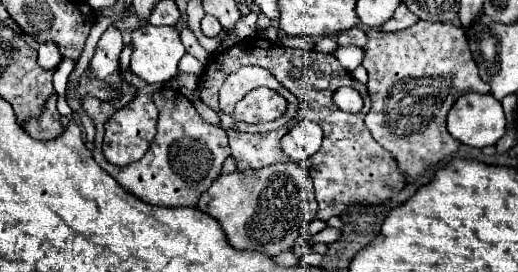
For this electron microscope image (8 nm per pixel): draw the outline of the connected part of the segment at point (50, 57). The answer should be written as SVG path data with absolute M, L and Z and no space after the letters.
M44 43L38 47L38 65L46 71L56 69L60 65L60 55L58 55L58 47L54 43Z

